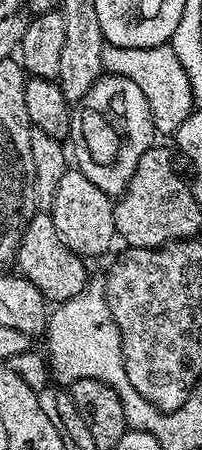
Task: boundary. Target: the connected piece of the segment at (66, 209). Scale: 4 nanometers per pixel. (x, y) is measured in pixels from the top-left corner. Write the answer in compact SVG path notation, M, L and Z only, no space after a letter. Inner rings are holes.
M77 167L67 168L64 175L60 175L60 183L56 183L54 203L48 210L54 220L56 231L60 239L83 259L98 257L106 253L116 242L114 232L114 201L102 193L88 175L81 173Z

